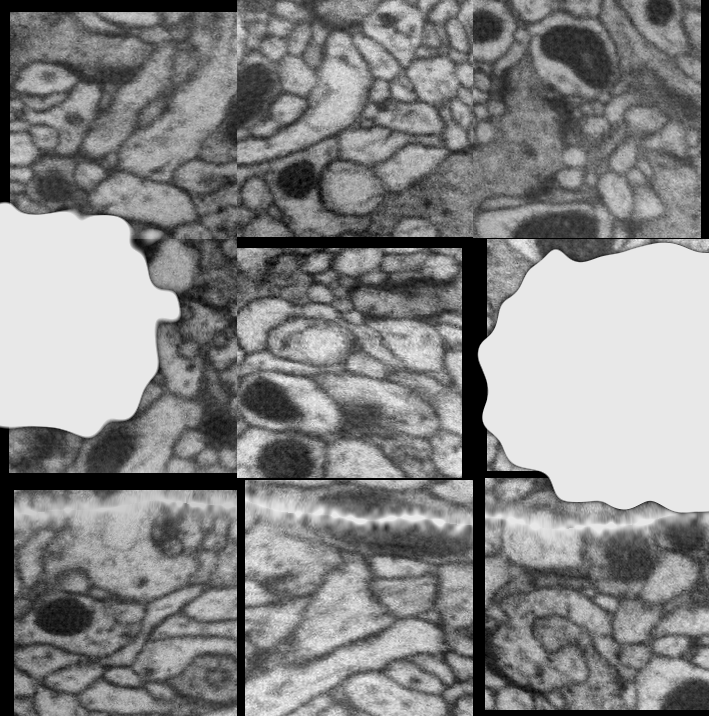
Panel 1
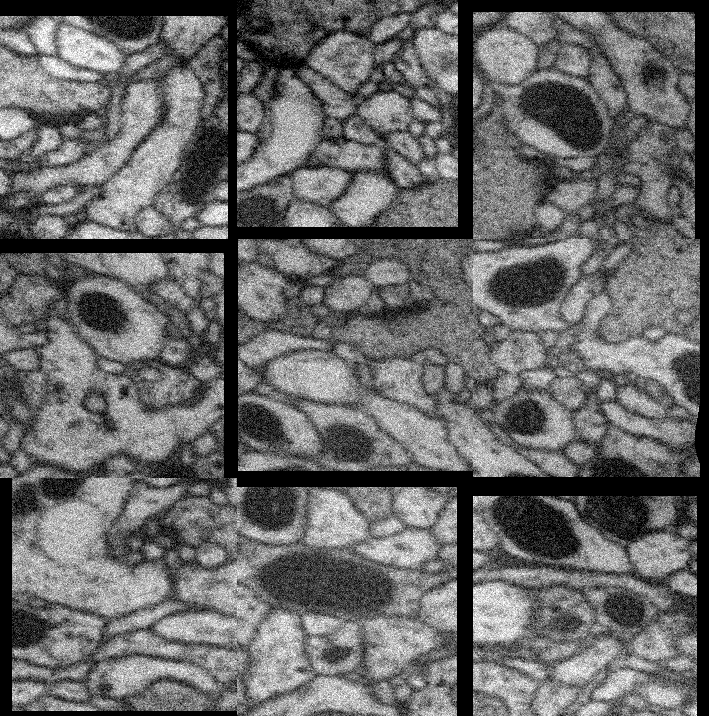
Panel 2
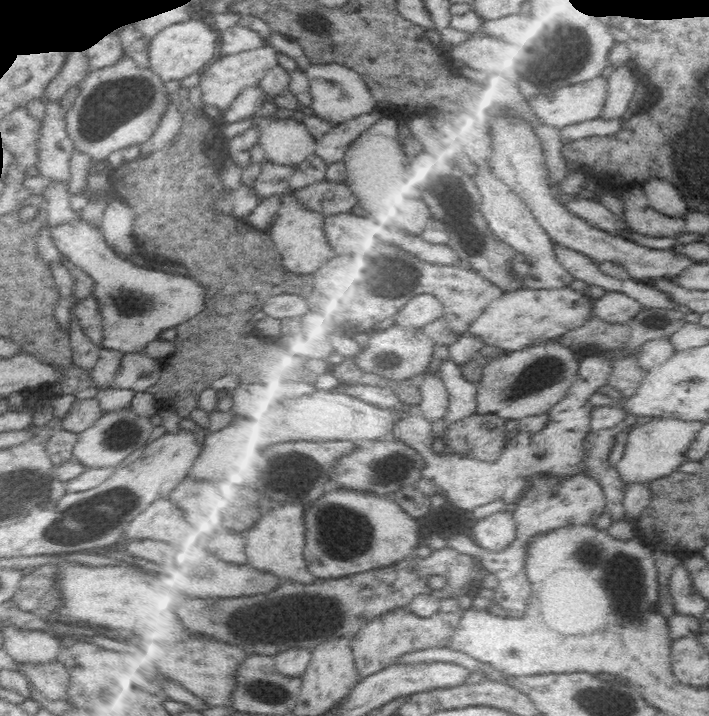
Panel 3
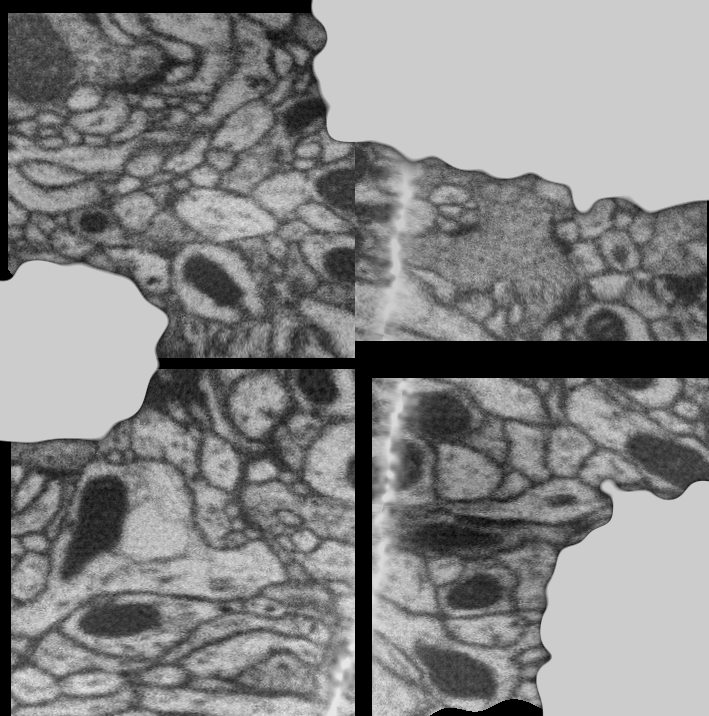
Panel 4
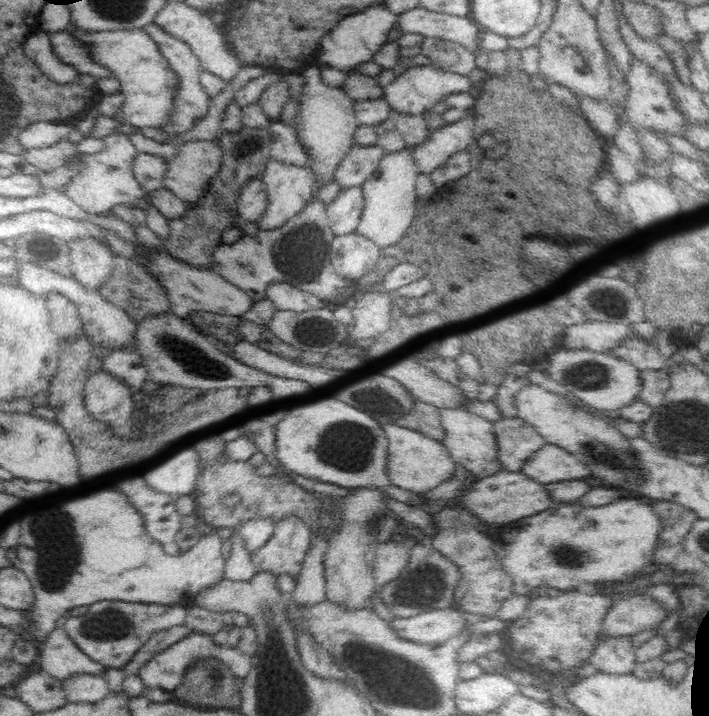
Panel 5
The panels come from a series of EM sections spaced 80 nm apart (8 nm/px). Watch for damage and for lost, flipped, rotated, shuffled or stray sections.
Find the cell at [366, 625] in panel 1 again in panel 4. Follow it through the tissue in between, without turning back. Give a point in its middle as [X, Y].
[405, 582]

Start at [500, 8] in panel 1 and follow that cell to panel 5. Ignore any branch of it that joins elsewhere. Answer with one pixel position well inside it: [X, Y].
[461, 30]

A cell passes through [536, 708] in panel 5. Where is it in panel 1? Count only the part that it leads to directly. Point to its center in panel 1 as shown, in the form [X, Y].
[513, 703]

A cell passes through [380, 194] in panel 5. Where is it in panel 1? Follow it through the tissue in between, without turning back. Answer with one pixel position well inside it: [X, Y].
[401, 172]

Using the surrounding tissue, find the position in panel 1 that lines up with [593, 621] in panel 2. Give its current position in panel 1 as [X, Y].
[657, 548]

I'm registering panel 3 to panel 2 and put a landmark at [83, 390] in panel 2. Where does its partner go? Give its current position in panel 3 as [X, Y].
[552, 444]

